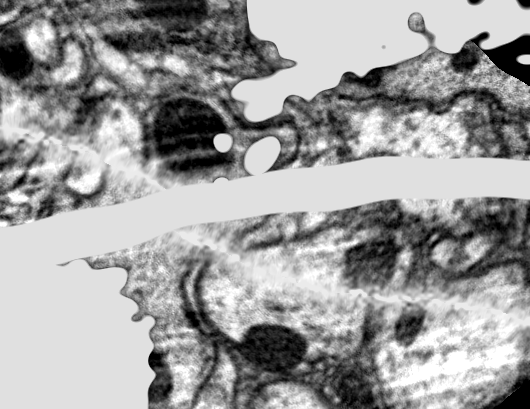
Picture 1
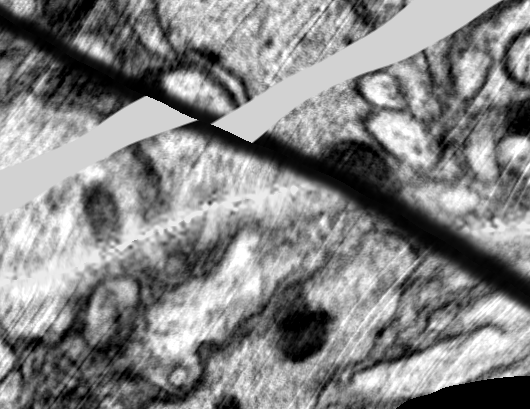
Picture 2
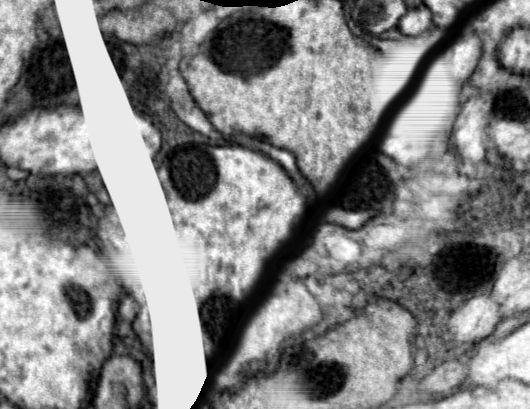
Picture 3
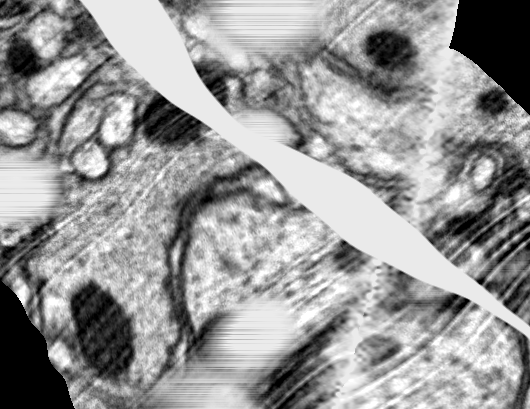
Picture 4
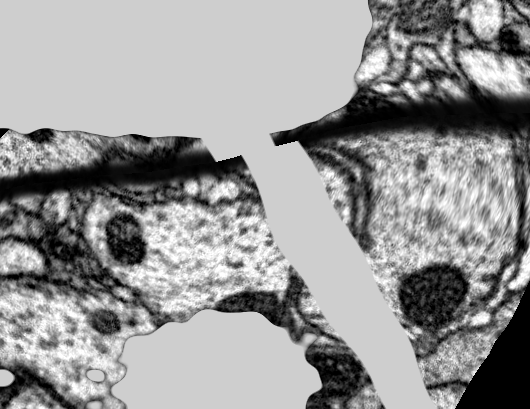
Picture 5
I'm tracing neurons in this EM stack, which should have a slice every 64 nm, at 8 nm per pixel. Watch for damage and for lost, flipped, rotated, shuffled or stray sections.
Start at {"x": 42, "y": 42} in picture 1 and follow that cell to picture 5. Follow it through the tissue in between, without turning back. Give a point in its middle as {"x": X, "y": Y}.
{"x": 484, "y": 22}

